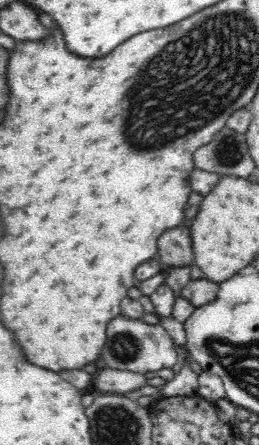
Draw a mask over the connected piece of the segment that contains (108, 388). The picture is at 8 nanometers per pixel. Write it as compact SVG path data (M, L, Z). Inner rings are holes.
M110 368L98 372L92 380L92 386L102 390L102 394L104 392L106 394L124 394L144 385L146 385L146 378L143 374L125 370L110 370Z

